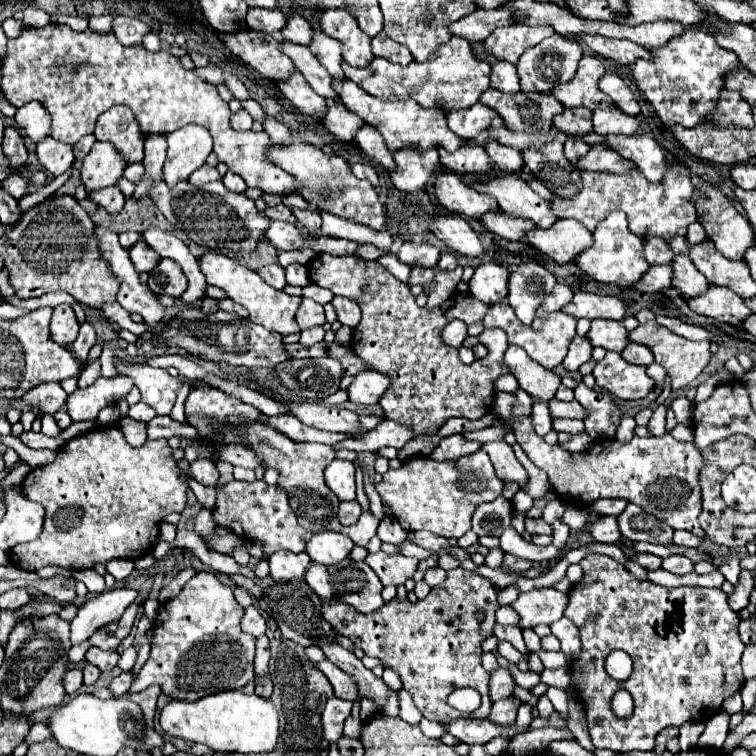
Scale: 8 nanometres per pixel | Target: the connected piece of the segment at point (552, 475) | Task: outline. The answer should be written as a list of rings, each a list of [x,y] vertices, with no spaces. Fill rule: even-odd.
[[[498,392],[492,410],[500,420],[510,422],[516,442],[522,446],[526,456],[548,474],[554,492],[564,502],[570,504],[572,500],[577,500],[577,504],[588,506],[598,498],[634,498],[634,504],[638,504],[646,514],[654,514],[674,530],[680,528],[700,538],[706,536],[698,522],[698,516],[702,512],[700,470],[704,466],[704,458],[692,442],[678,442],[670,434],[664,434],[660,438],[634,436],[630,442],[606,438],[594,440],[590,448],[572,454],[558,446],[548,446],[544,438],[534,432],[530,416],[514,416],[514,406],[514,394]]]

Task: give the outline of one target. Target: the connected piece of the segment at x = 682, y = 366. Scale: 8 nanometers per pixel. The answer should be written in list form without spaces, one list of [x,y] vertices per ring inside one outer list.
[[[648,322],[644,326],[634,328],[628,334],[630,342],[636,344],[644,344],[652,350],[654,360],[666,368],[668,376],[672,378],[672,392],[680,392],[684,390],[688,384],[692,384],[692,380],[696,380],[696,376],[706,368],[706,364],[710,362],[710,340],[702,340],[702,342],[694,342],[688,338],[682,338],[674,332],[670,332],[668,328],[656,324],[656,322]]]

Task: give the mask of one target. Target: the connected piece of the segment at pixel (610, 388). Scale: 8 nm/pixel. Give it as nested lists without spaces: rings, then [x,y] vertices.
[[[606,352],[592,374],[602,390],[622,400],[644,398],[654,388],[652,378],[646,376],[646,368],[626,362],[618,352]]]

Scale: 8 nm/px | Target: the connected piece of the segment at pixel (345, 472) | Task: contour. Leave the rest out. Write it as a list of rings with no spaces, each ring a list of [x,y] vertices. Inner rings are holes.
[[[334,460],[326,468],[326,486],[338,496],[338,500],[354,500],[356,498],[354,464],[346,460]]]

